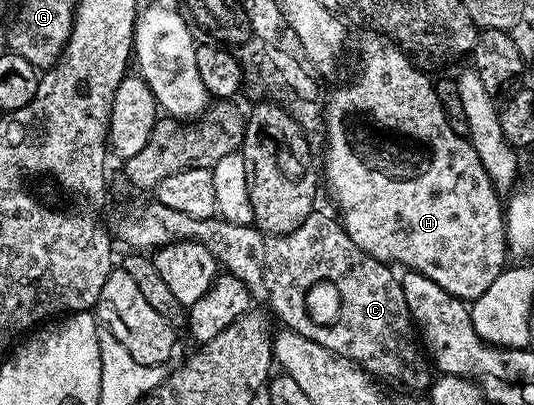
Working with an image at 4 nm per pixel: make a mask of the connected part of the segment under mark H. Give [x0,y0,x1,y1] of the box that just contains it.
[324,33,508,301]

